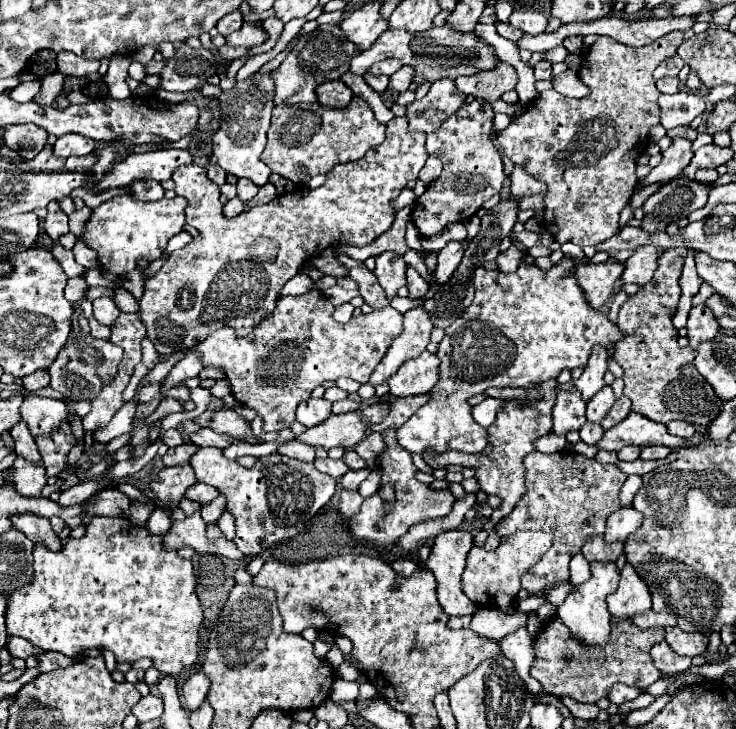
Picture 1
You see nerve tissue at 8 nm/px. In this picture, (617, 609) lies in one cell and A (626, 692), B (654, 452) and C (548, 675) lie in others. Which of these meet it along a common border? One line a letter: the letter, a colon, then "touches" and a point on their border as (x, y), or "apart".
A: apart
B: apart
C: touches (621, 620)

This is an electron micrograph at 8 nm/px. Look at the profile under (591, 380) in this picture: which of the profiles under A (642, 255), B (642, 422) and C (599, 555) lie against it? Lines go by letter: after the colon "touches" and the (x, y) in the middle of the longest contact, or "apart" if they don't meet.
A: apart
B: apart
C: apart

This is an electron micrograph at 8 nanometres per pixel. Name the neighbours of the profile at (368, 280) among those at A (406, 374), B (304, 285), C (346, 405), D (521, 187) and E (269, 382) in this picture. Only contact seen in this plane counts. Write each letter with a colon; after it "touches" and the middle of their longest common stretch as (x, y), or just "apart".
A: apart
B: apart
C: apart
D: apart
E: touches (382, 307)

